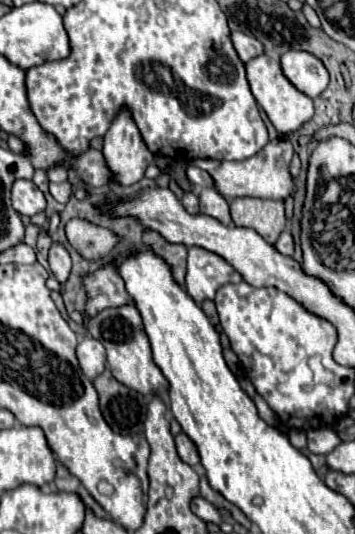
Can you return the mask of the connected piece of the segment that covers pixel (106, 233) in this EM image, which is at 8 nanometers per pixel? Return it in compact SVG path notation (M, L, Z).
M72 218L66 224L66 236L70 244L88 260L104 258L120 242L120 236L116 232L94 226L80 218Z

